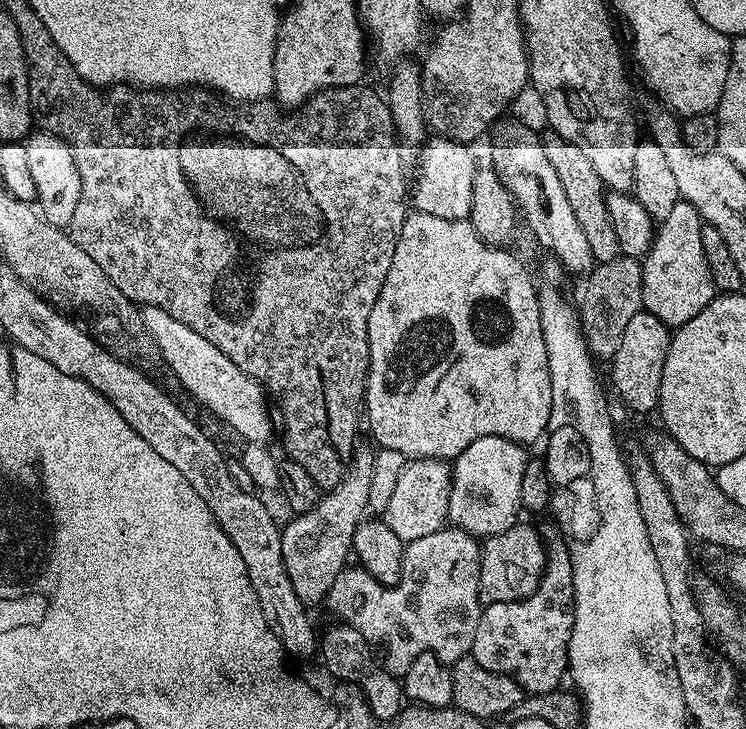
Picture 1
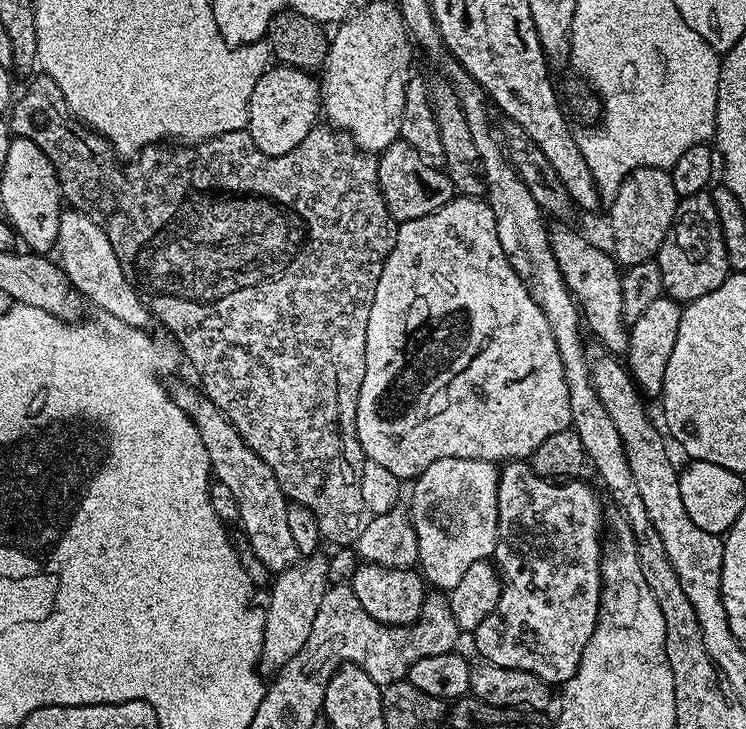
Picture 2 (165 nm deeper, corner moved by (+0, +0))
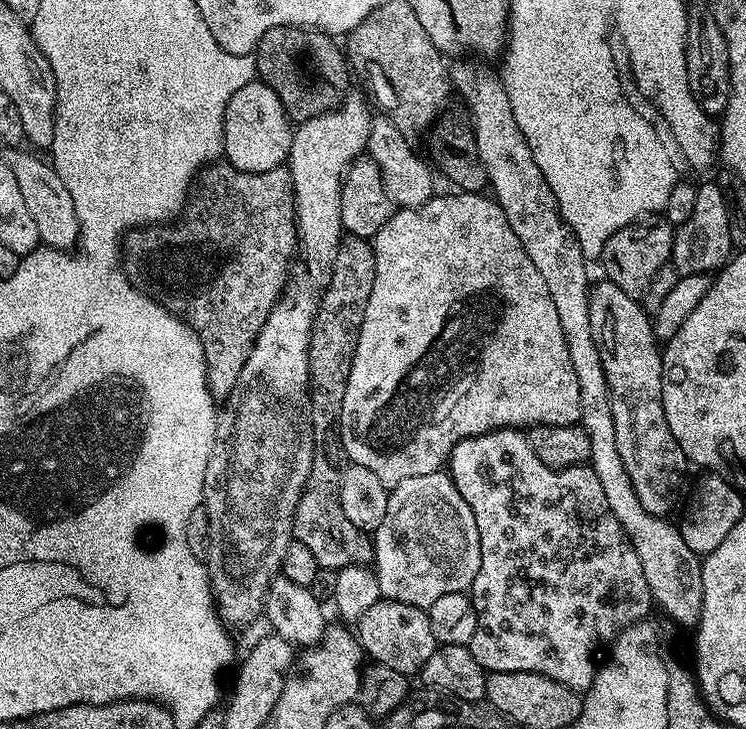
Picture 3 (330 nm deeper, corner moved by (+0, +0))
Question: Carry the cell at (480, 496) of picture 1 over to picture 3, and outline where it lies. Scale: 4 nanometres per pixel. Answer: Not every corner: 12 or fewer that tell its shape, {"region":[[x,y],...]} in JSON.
{"region":[[447,471],[389,491],[374,533],[383,599],[468,592],[474,510]]}

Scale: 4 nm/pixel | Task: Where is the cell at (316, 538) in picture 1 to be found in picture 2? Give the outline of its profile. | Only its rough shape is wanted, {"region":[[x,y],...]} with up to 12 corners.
{"region":[[320,554],[271,581],[261,673],[279,672],[310,638],[329,586]]}

